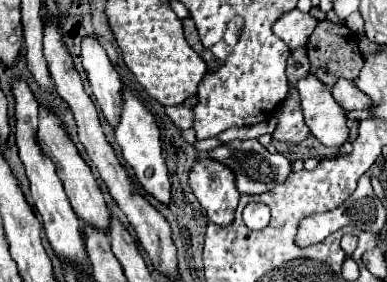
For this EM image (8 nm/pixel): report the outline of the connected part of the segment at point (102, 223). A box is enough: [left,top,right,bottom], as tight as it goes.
[39,109,111,235]

